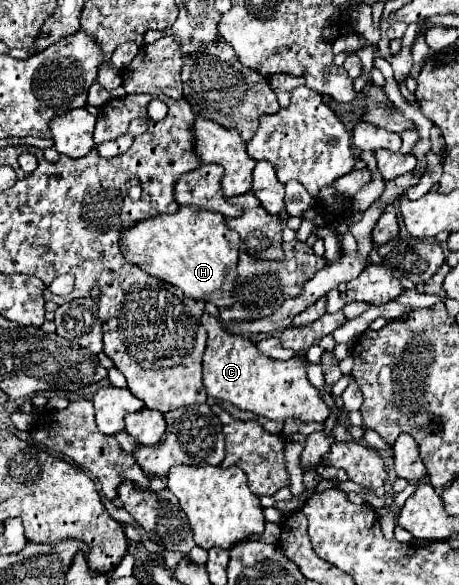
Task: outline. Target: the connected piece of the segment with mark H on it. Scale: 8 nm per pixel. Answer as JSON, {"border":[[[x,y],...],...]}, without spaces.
{"border":[[[183,205],[173,215],[159,215],[159,217],[155,215],[147,221],[133,223],[119,239],[119,247],[121,247],[123,257],[129,263],[141,267],[145,273],[149,273],[153,277],[159,277],[159,279],[179,287],[187,297],[211,301],[219,309],[231,305],[231,289],[233,289],[233,281],[237,277],[239,235],[235,235],[235,231],[231,231],[225,225],[223,215],[219,215],[215,211],[205,211],[199,207]]]}

